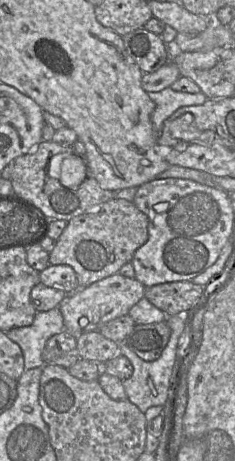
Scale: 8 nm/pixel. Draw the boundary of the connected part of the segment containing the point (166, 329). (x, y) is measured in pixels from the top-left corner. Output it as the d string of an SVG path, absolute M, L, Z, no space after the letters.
M166 321L150 324L138 323L124 338L124 342L144 361L158 359L170 339L171 329Z

